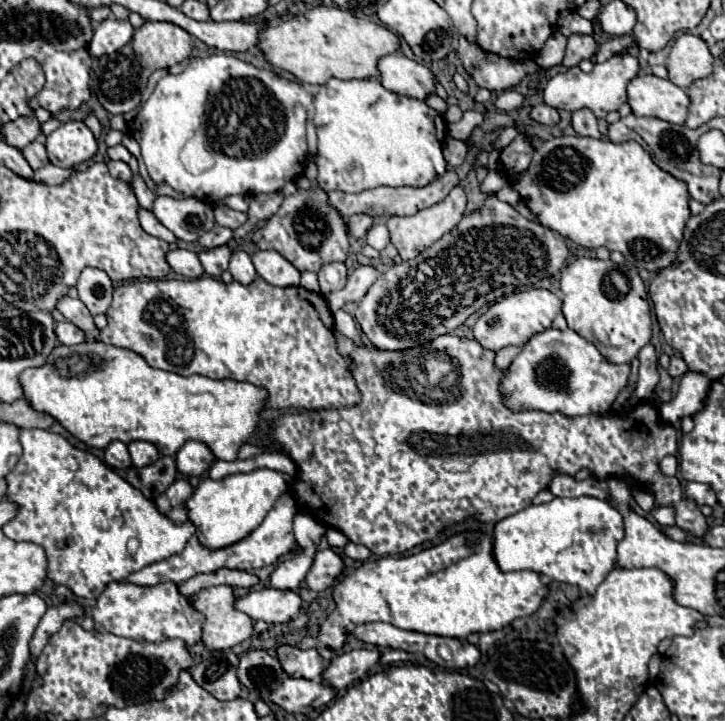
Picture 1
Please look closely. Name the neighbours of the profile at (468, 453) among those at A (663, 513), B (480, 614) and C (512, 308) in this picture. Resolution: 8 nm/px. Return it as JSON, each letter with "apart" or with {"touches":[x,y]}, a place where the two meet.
{"A":{"touches":[671,507]},"B":{"touches":[387,555]},"C":{"touches":[482,346]}}

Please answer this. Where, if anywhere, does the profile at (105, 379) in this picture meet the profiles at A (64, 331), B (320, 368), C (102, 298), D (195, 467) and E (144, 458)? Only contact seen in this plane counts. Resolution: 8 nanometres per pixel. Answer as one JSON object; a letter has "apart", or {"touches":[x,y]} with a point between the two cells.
{"A":{"touches":[73,344]},"B":{"touches":[189,374]},"C":"apart","D":{"touches":[200,442]},"E":{"touches":[148,442]}}

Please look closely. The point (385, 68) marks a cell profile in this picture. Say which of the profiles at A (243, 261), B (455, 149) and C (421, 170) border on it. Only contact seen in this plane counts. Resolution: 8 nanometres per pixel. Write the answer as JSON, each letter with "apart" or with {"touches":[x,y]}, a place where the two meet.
{"A":"apart","B":"apart","C":{"touches":[397,92]}}

